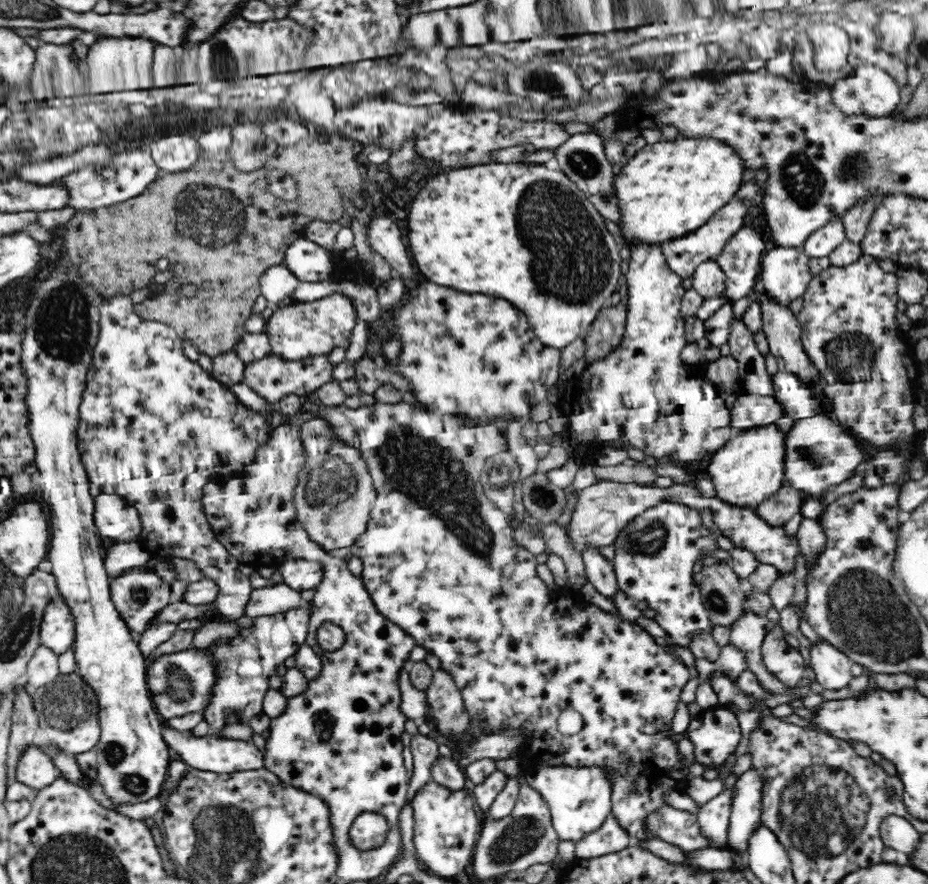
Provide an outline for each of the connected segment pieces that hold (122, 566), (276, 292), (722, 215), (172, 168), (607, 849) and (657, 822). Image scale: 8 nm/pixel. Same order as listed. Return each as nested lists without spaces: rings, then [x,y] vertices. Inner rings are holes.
[[[116,542],[104,549],[106,575],[111,579],[118,578],[126,574],[130,568],[142,567],[151,557],[137,542]]]
[[[278,263],[268,268],[259,279],[261,285],[261,294],[263,294],[268,304],[278,306],[285,298],[289,298],[298,284],[301,282],[290,268],[284,263]]]
[[[734,197],[726,206],[716,211],[706,221],[706,224],[703,224],[700,228],[686,233],[686,236],[680,236],[680,238],[674,238],[674,240],[662,241],[662,244],[656,248],[664,254],[666,267],[682,280],[691,278],[696,268],[700,264],[707,262],[707,260],[715,259],[722,251],[722,248],[724,248],[726,241],[732,238],[734,233],[744,225],[744,218],[750,212],[750,204],[750,199]]]
[[[166,136],[166,138],[160,138],[160,140],[152,142],[148,150],[152,150],[152,158],[154,158],[160,170],[170,173],[185,171],[186,168],[190,168],[192,164],[198,160],[198,156],[200,156],[198,140],[192,138],[192,136]]]
[[[610,811],[595,831],[584,834],[575,842],[576,859],[592,859],[625,850],[633,845],[630,833],[620,825],[618,817]]]
[[[664,803],[643,818],[641,829],[645,836],[658,837],[681,850],[709,847],[700,834],[697,818],[688,810],[680,810]]]

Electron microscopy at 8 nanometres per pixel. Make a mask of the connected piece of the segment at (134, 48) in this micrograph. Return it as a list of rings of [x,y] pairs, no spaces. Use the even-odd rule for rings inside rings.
[[[100,38],[90,46],[83,63],[86,90],[92,94],[108,94],[122,90],[148,90],[155,88],[153,63],[155,43],[144,38]]]

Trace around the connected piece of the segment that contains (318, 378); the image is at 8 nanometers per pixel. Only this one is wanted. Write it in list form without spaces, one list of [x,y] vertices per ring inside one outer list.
[[[268,353],[264,358],[245,363],[242,383],[258,393],[268,403],[278,404],[284,396],[309,395],[320,386],[335,382],[335,365],[330,361],[330,353],[311,354],[300,360],[286,360],[276,353]]]

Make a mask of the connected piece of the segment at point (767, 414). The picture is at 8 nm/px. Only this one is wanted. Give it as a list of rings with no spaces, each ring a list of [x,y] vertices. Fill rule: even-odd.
[[[776,395],[738,396],[730,410],[731,426],[738,429],[749,429],[753,426],[773,423],[784,417],[784,409]]]

